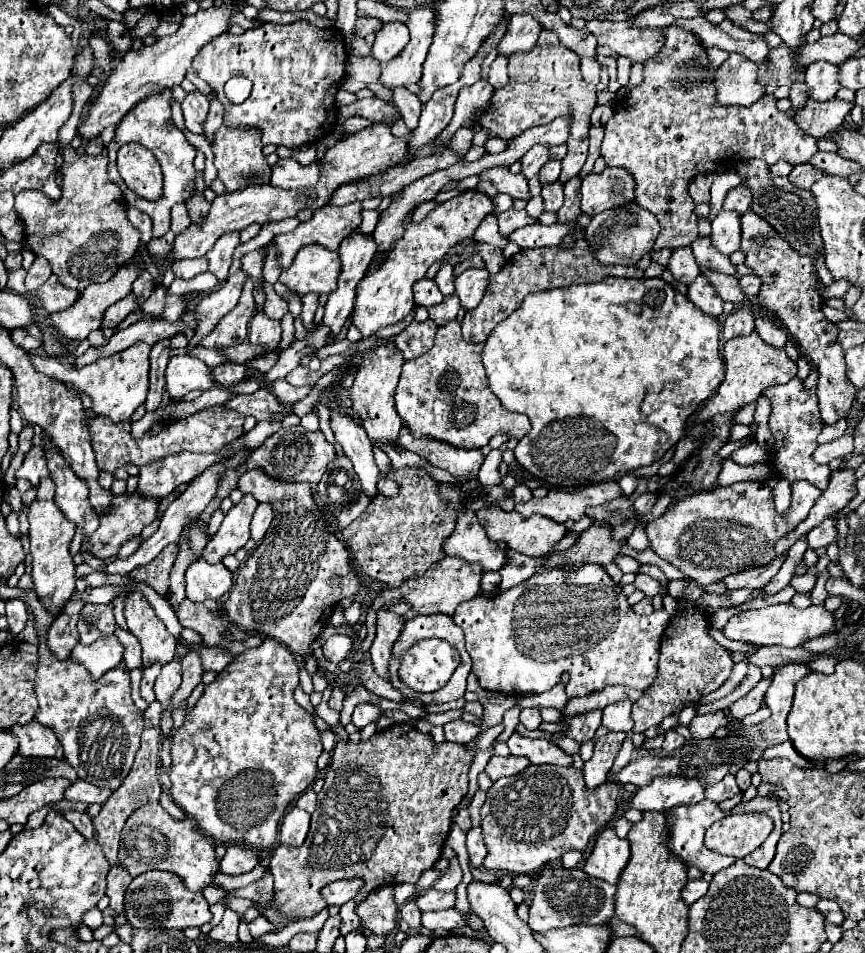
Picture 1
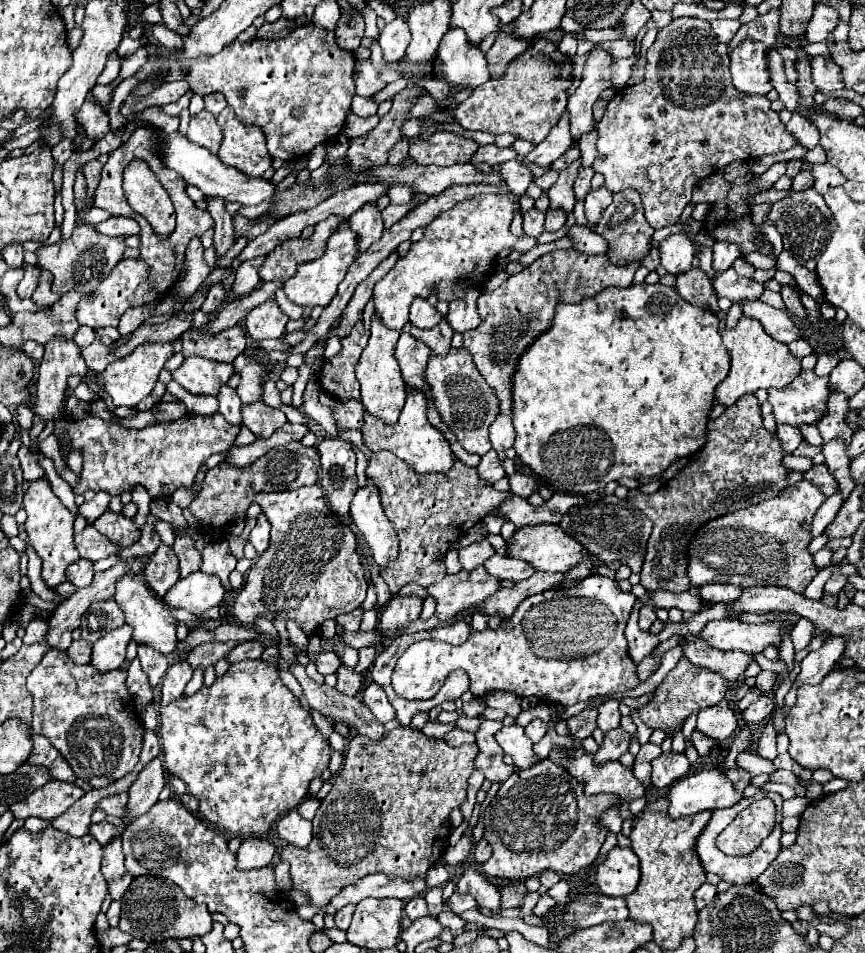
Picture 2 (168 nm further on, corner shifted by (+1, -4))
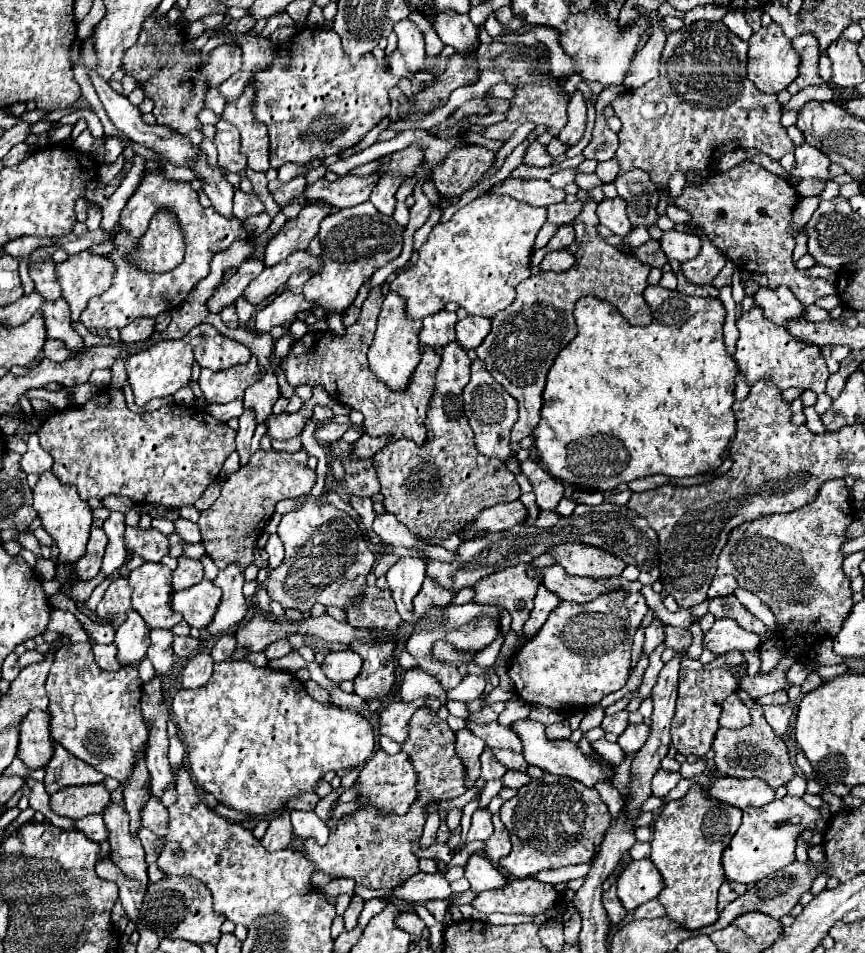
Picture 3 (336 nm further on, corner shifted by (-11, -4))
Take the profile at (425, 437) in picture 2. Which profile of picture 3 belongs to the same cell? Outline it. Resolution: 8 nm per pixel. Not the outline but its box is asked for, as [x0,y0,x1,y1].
[282,287,440,445]

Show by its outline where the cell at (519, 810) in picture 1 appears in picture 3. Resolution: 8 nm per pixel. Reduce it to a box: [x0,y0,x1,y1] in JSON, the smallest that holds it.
[500,773,610,879]

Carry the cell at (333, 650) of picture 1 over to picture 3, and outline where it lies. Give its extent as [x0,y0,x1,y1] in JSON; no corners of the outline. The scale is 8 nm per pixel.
[322,649,364,683]

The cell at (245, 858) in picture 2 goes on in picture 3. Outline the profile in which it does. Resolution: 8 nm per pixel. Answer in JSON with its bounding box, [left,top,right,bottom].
[262,809,292,852]

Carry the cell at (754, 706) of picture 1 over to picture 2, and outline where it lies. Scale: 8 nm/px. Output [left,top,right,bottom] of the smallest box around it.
[742,697,774,725]

